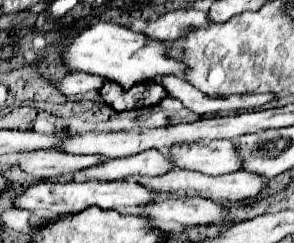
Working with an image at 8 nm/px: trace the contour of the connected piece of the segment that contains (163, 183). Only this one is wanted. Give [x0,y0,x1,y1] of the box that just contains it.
[136,170,268,202]

